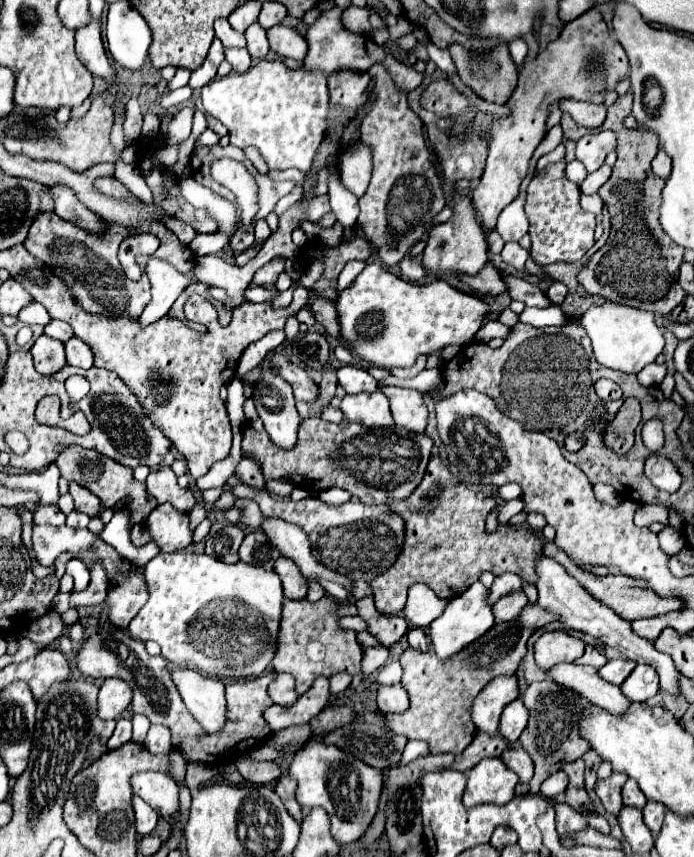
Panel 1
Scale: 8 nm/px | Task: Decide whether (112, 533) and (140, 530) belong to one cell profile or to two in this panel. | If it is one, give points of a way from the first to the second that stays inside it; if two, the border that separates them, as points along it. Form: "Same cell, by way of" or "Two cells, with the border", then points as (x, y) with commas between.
Two cells, with the border (131, 526), (130, 541), (131, 544), (134, 545), (134, 547), (141, 549), (146, 548), (147, 545), (153, 541)

